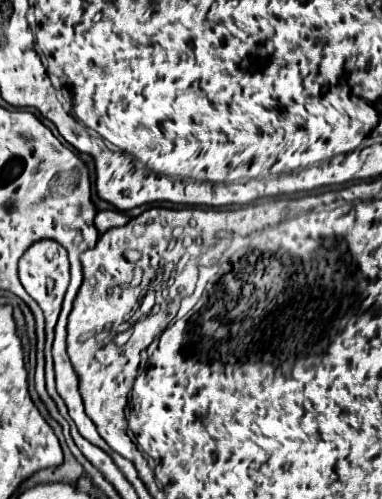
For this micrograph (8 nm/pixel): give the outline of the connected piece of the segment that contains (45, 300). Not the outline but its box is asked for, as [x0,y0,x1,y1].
[18,241,70,351]

